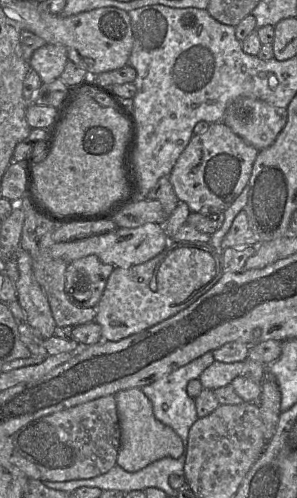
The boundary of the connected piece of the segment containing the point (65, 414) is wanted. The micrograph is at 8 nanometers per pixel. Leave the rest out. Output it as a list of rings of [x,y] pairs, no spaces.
[[[114,395],[103,396],[43,416],[28,423],[12,435],[13,453],[33,463],[41,473],[41,481],[63,482],[77,479],[89,479],[107,473],[117,464],[121,445],[121,429]]]

